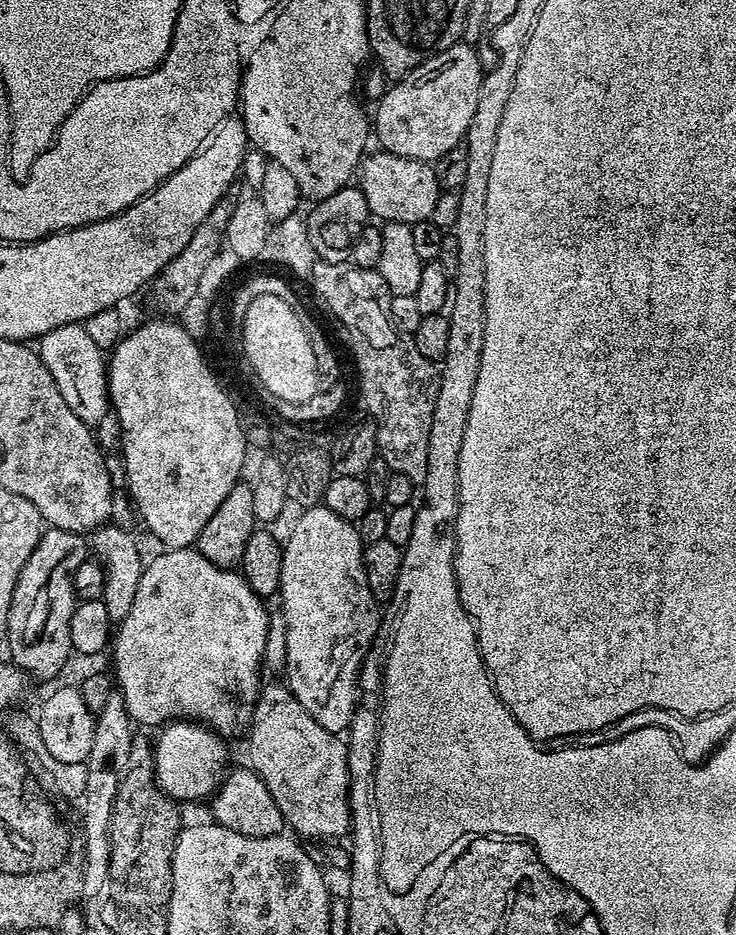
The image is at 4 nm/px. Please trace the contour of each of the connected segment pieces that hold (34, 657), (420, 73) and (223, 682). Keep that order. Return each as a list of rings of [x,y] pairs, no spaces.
[[[49,527],[41,535],[34,554],[26,558],[22,574],[18,574],[8,615],[7,655],[11,663],[29,677],[37,676],[40,680],[48,680],[51,676],[58,675],[68,656],[73,655],[70,618],[78,601],[72,585],[72,575],[74,570],[78,570],[78,566],[82,566],[89,552],[89,545],[81,533]]]
[[[455,44],[429,60],[423,60],[410,74],[391,85],[392,89],[376,104],[374,140],[395,156],[435,162],[446,150],[461,147],[468,135],[470,118],[478,110],[478,90],[482,90],[485,69],[473,45]]]
[[[169,548],[161,551],[161,556],[150,559],[143,565],[141,581],[138,582],[137,594],[134,595],[134,604],[114,632],[114,643],[111,645],[112,660],[116,663],[114,680],[118,685],[122,698],[125,699],[126,710],[137,725],[156,724],[163,726],[178,720],[203,722],[211,726],[221,737],[229,738],[236,732],[236,727],[247,729],[252,723],[252,711],[256,708],[256,700],[260,696],[262,679],[260,680],[260,663],[264,660],[264,651],[269,651],[270,645],[266,642],[269,609],[264,608],[265,601],[244,580],[239,571],[230,568],[214,566],[206,557],[191,548]]]

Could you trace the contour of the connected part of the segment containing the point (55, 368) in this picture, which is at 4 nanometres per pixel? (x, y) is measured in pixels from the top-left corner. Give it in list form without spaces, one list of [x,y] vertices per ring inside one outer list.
[[[79,323],[60,326],[57,330],[48,331],[46,335],[39,337],[38,351],[43,364],[54,378],[54,384],[58,386],[58,392],[65,399],[66,406],[84,424],[91,428],[97,427],[96,424],[110,412],[107,361],[103,349],[91,340],[90,334]]]

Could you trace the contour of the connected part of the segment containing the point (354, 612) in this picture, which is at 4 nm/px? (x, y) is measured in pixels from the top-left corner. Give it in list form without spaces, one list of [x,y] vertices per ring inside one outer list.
[[[323,506],[305,508],[299,514],[301,516],[297,518],[296,525],[293,526],[288,540],[286,536],[286,539],[283,541],[282,582],[280,583],[278,593],[278,601],[280,600],[278,604],[286,620],[286,642],[282,646],[282,652],[284,652],[285,658],[288,659],[286,683],[294,694],[294,698],[298,698],[298,702],[302,702],[302,706],[306,706],[306,710],[310,710],[310,718],[314,718],[314,722],[318,722],[326,730],[337,734],[344,734],[347,733],[356,713],[358,677],[361,675],[361,664],[376,642],[376,636],[380,628],[382,608],[374,598],[374,594],[370,594],[370,586],[366,582],[366,574],[364,573],[364,545],[360,542],[360,535],[356,529],[356,524],[351,520],[338,518],[338,514],[334,514],[329,508]]]

